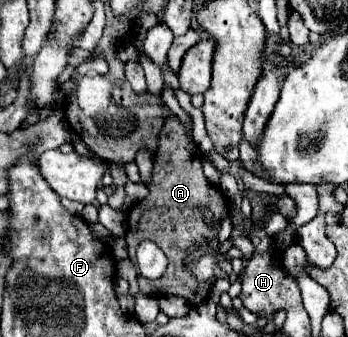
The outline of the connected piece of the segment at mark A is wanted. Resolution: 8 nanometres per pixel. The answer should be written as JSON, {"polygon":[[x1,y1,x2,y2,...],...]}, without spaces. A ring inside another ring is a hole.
{"polygon":[[169,115,165,119,159,149,153,159,153,175,147,183,149,195,135,203,127,213,127,251,129,259,135,263,135,249,141,239,149,239,163,249,167,255,167,271,159,279,145,279,137,275,139,291,145,295,161,297,161,295,177,295,187,299,191,305,199,305,207,299,213,279,219,275,219,241,217,233,209,229,203,221,203,209,211,209,217,219,223,219,229,211,227,197,207,181,201,169,201,153,193,143,193,137,187,135,185,125,177,115]]}

